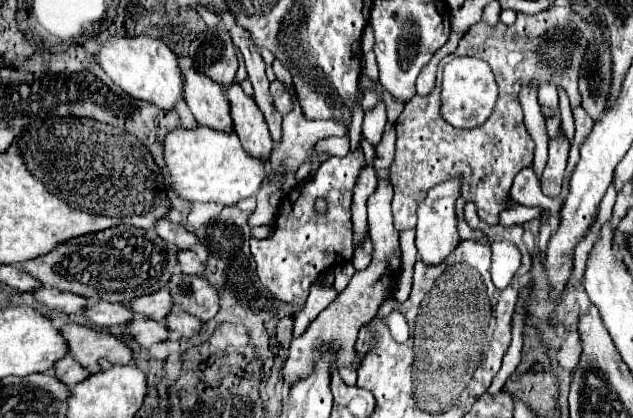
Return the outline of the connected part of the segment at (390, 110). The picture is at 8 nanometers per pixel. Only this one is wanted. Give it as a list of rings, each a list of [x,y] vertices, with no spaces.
[[[384,90],[383,98],[387,107],[388,122],[394,124],[404,109],[404,102],[396,100],[396,98],[386,90]]]

